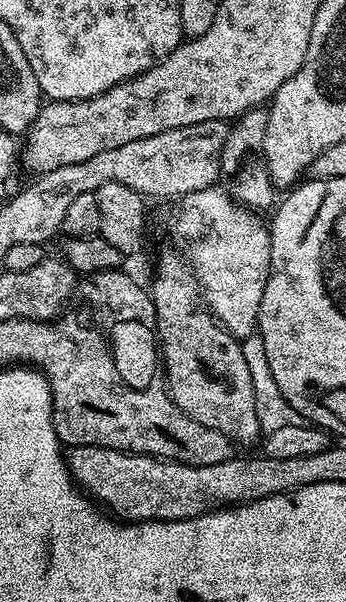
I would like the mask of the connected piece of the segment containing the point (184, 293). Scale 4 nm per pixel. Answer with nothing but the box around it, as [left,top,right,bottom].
[149,249,261,442]

